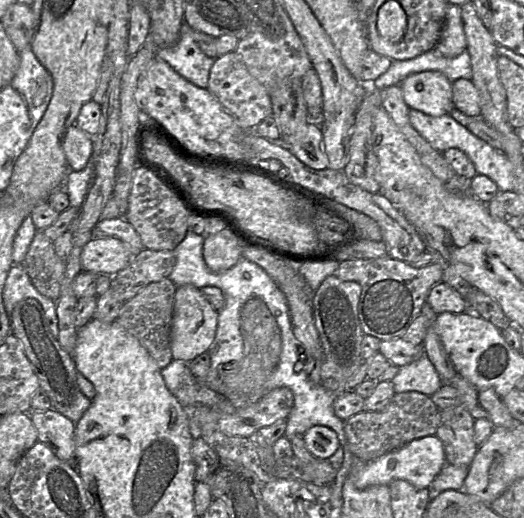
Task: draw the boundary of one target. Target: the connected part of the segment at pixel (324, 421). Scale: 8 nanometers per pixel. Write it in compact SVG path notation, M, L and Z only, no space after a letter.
M187 231L174 251L176 263L169 278L177 287L185 284L199 289L214 286L224 293L225 305L218 312L215 339L208 350L210 369L204 381L197 381L187 362L173 359L161 370L166 386L184 407L205 405L227 414L258 402L273 389L287 387L293 393L294 405L287 418L284 436L291 440L313 426L329 427L337 434L340 448L328 460L338 470L350 455L344 431L345 420L334 413L333 402L337 396L321 384L313 383L303 368L300 343L292 331L285 295L260 266L244 257L227 271L211 271L203 258L205 236Z

